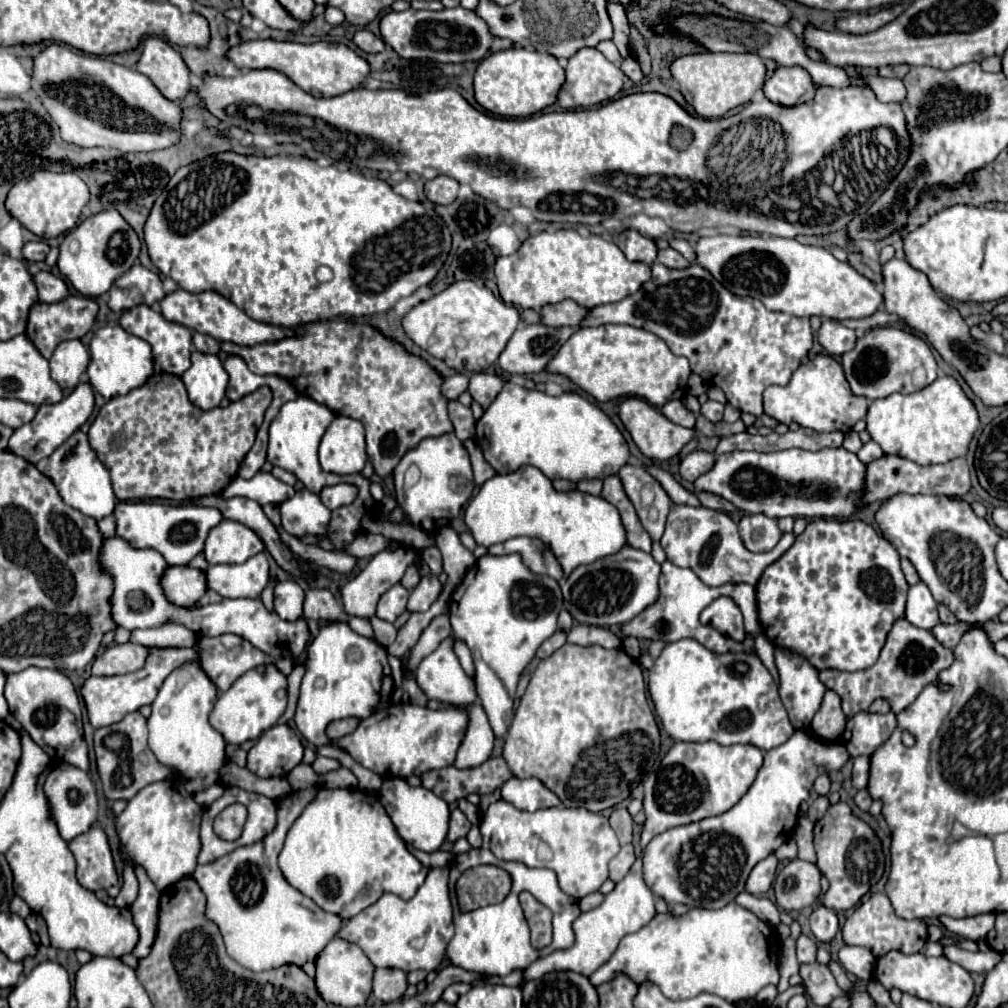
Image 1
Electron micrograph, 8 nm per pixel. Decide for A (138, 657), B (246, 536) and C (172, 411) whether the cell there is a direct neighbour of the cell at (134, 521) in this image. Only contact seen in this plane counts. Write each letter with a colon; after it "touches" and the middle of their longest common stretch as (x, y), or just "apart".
A: apart
B: touches (209, 531)
C: touches (154, 500)

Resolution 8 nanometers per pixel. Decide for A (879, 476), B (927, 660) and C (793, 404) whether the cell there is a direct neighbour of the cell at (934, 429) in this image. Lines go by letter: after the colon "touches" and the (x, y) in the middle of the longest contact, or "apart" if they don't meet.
A: touches (922, 464)
B: apart
C: touches (867, 409)

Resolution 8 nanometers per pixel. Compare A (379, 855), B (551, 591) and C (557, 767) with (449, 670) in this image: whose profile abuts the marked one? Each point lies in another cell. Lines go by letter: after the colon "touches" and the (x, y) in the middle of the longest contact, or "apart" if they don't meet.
A: apart
B: touches (475, 688)
C: apart

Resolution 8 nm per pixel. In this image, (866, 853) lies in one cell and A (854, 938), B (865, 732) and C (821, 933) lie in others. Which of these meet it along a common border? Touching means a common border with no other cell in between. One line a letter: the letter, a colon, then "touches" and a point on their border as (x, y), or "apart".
A: touches (856, 904)
B: apart
C: touches (828, 907)

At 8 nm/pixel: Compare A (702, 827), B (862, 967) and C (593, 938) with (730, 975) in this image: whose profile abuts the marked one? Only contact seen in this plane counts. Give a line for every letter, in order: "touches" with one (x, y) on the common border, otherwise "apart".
A: touches (712, 908)
B: apart
C: touches (618, 944)

